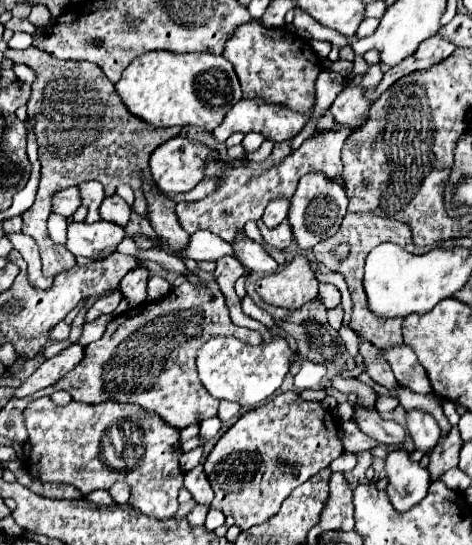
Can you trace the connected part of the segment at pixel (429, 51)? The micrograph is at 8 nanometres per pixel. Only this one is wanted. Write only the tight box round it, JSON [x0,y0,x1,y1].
[364,34,456,104]

